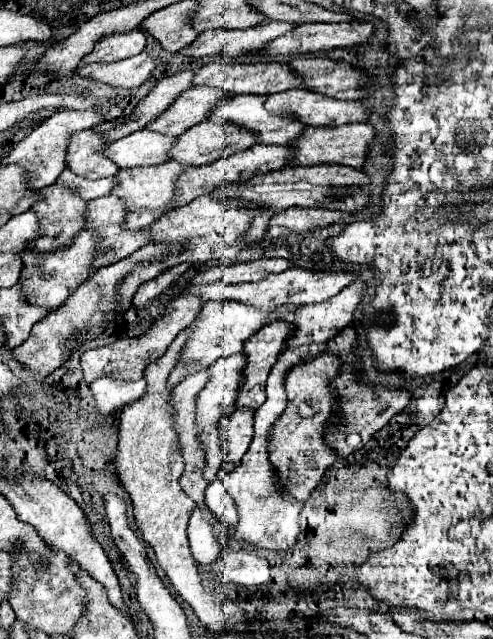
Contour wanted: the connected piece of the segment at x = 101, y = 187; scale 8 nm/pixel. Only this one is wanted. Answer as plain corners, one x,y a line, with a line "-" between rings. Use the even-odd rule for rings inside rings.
65,168
63,174
59,174
57,184
69,186
71,190
75,190
85,200
93,200
93,198
99,198
99,196
107,196
111,192
111,186
115,186
115,178
85,180
85,178
73,174
69,168

